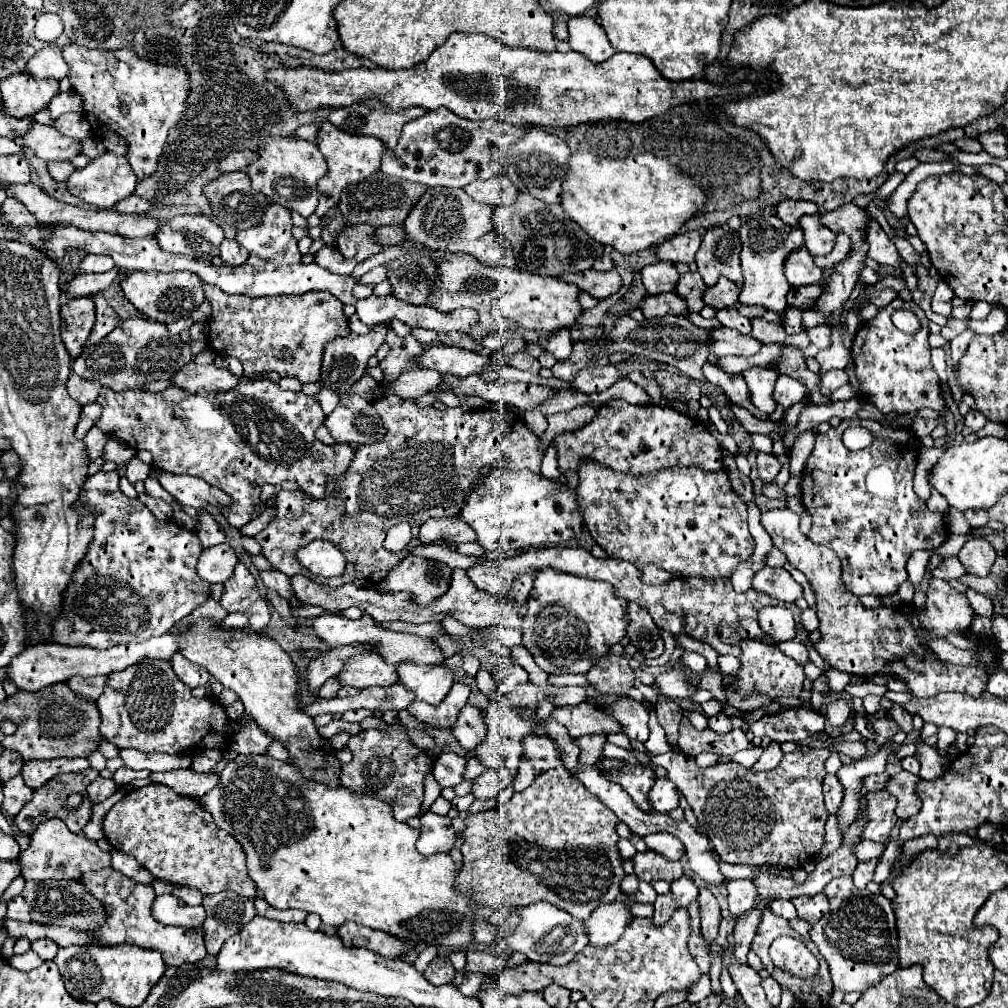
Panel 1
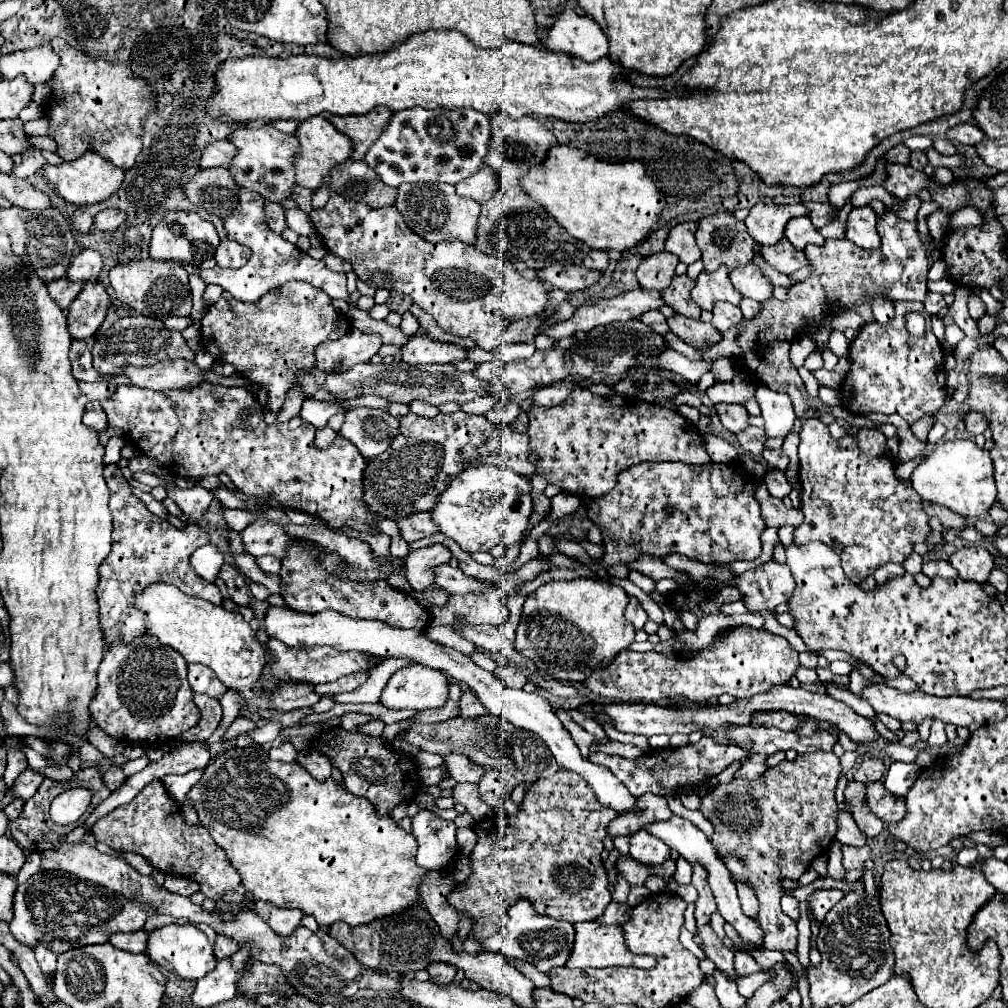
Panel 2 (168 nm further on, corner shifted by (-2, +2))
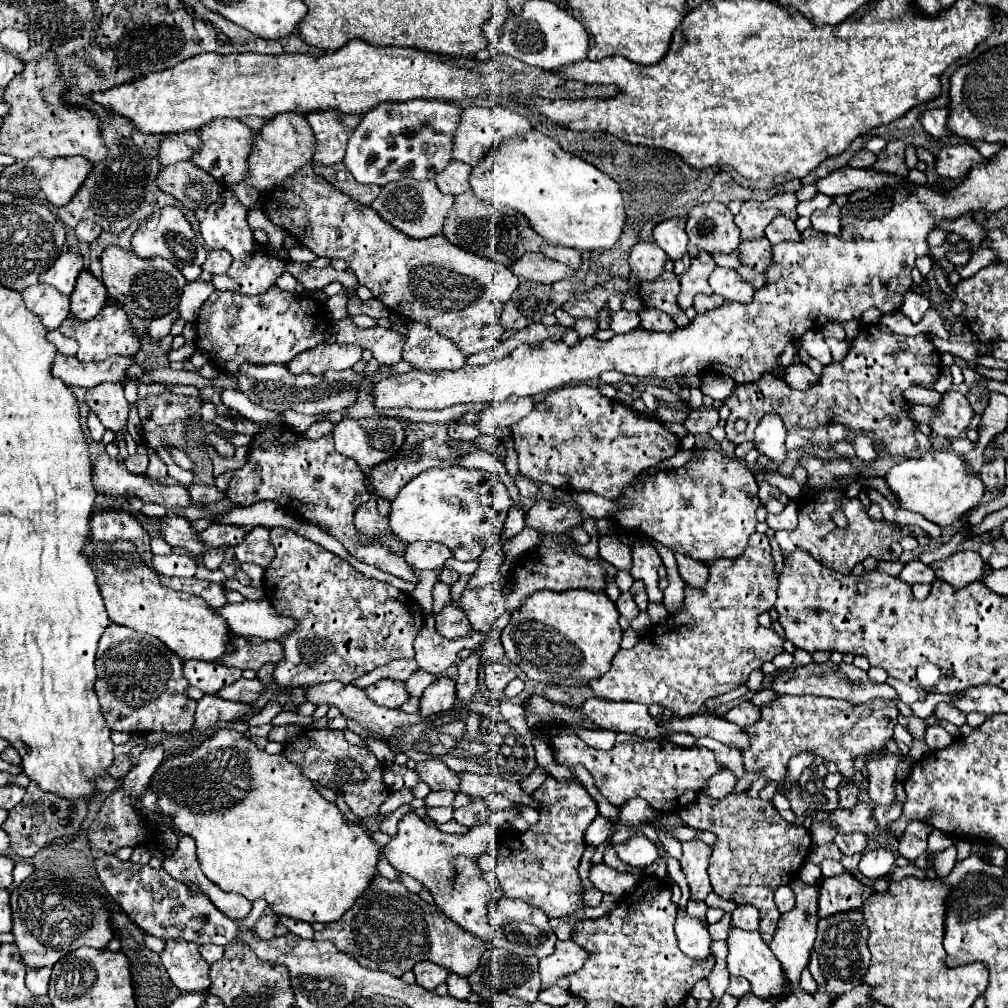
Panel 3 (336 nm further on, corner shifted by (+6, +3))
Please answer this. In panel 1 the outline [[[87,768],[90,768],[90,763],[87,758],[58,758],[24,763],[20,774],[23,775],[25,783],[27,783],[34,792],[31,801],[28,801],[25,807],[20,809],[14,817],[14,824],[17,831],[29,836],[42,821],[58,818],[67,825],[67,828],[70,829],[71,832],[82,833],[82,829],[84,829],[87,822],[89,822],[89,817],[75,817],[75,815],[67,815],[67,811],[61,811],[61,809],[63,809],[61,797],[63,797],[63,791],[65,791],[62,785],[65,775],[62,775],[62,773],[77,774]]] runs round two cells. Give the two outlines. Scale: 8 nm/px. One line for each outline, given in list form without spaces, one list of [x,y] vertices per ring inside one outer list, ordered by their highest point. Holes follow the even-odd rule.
[[[58,758],[24,763],[20,774],[31,789],[37,790],[55,776],[62,775],[62,773],[77,774],[87,768],[90,768],[87,758]]]
[[[65,775],[55,776],[46,785],[34,790],[31,801],[28,801],[14,817],[17,831],[29,836],[42,821],[58,818],[71,832],[82,833],[82,829],[89,822],[89,817],[75,817],[75,815],[67,815],[67,811],[61,811],[63,809],[61,797],[65,791],[62,785],[63,779]]]

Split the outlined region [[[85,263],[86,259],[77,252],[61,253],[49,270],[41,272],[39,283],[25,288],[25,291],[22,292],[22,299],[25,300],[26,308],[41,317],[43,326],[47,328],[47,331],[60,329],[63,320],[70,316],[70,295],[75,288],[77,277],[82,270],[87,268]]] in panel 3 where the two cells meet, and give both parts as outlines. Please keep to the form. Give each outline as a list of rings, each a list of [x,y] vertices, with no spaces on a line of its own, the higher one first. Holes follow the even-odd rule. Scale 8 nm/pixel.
[[[61,253],[56,263],[45,272],[41,272],[39,283],[50,284],[50,287],[66,295],[71,295],[82,270],[86,270],[86,259],[79,253]]]
[[[37,283],[22,292],[26,308],[41,317],[47,331],[60,329],[61,323],[70,316],[70,295],[57,291],[50,284]]]

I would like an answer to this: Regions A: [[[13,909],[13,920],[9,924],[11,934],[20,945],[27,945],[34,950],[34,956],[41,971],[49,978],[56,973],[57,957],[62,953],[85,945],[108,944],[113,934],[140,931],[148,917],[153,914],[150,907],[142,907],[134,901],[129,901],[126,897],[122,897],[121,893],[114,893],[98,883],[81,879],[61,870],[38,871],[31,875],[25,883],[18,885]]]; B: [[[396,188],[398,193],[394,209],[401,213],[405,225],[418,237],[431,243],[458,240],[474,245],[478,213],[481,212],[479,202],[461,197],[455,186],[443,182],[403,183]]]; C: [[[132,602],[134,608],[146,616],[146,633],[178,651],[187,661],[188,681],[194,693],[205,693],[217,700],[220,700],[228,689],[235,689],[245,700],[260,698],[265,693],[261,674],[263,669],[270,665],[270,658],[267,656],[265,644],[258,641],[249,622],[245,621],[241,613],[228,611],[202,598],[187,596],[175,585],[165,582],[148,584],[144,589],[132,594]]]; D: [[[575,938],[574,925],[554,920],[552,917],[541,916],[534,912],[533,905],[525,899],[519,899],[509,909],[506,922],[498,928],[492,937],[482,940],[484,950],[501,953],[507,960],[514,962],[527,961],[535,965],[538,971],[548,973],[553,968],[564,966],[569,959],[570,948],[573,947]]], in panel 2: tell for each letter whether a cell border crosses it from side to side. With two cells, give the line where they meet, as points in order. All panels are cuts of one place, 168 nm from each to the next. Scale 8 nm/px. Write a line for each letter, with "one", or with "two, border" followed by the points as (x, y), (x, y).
A: two, border (33, 949), (39, 943), (42, 943), (57, 956)
B: one
C: two, border (188, 664), (196, 662), (208, 666), (229, 688)
D: one

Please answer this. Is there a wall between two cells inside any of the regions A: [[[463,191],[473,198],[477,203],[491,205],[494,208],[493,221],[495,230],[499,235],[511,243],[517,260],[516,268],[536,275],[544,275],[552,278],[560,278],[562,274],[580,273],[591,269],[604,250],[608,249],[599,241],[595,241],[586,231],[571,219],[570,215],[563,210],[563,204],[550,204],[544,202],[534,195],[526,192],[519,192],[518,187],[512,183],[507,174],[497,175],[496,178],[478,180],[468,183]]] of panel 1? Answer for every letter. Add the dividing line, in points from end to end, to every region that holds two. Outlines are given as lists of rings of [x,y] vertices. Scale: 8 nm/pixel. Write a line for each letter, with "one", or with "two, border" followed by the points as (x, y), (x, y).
A: two, border (519, 192), (516, 200), (511, 204), (494, 208)

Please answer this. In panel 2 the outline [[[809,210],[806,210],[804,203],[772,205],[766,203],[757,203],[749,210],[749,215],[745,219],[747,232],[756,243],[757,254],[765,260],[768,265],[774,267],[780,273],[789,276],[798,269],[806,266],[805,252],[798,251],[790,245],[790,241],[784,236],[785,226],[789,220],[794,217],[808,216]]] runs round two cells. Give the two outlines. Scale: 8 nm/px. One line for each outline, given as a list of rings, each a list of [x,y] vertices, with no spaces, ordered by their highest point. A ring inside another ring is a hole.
[[[757,203],[745,219],[747,232],[756,246],[775,245],[784,236],[785,226],[794,217],[808,216],[804,203],[772,205]]]
[[[785,236],[775,245],[758,246],[757,254],[768,265],[787,276],[806,266],[805,252],[793,248]]]

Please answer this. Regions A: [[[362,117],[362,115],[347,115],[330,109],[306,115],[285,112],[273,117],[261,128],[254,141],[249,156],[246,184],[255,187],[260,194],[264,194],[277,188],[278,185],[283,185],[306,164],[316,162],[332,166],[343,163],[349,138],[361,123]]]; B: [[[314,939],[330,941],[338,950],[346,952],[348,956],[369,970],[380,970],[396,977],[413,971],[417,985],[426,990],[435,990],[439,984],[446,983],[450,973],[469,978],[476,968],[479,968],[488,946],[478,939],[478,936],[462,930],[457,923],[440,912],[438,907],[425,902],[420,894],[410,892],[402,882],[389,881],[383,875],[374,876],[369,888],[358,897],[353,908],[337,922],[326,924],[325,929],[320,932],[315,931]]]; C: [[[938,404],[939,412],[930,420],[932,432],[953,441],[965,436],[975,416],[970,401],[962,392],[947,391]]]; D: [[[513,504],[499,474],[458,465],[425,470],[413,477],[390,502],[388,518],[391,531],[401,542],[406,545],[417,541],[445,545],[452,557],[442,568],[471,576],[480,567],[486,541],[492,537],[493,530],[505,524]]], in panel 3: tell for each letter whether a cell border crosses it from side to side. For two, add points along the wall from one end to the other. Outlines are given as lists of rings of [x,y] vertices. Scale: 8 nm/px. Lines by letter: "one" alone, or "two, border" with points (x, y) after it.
A: two, border (304, 115), (303, 117), (313, 132), (314, 148), (312, 159), (314, 161)
B: two, border (412, 970), (419, 961), (428, 960), (439, 963), (449, 973)
C: one
D: two, border (452, 556), (454, 555), (459, 560), (471, 560), (476, 557), (479, 559)

